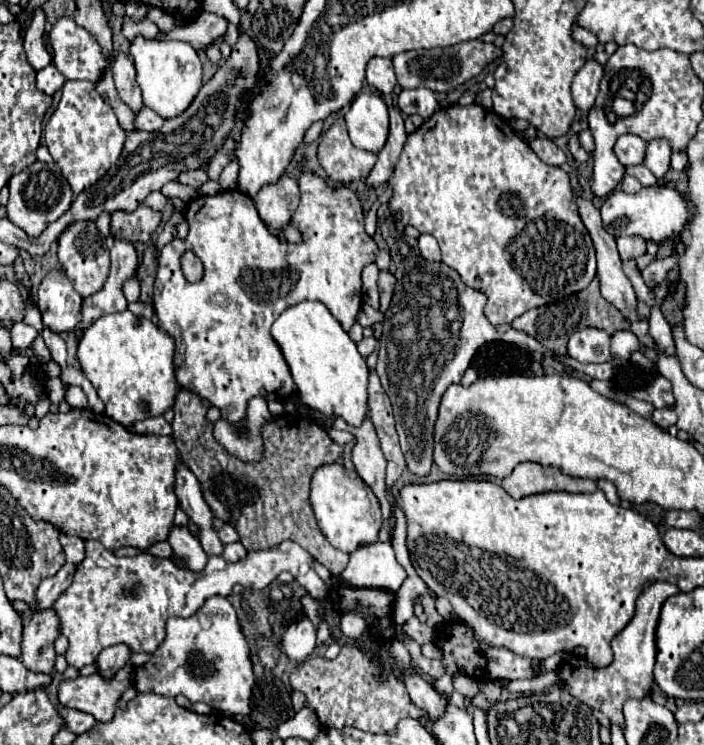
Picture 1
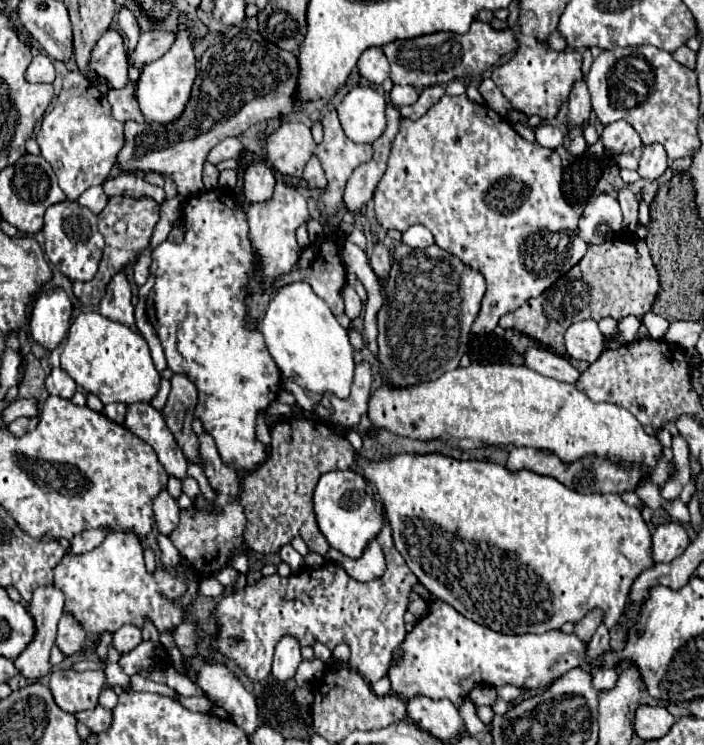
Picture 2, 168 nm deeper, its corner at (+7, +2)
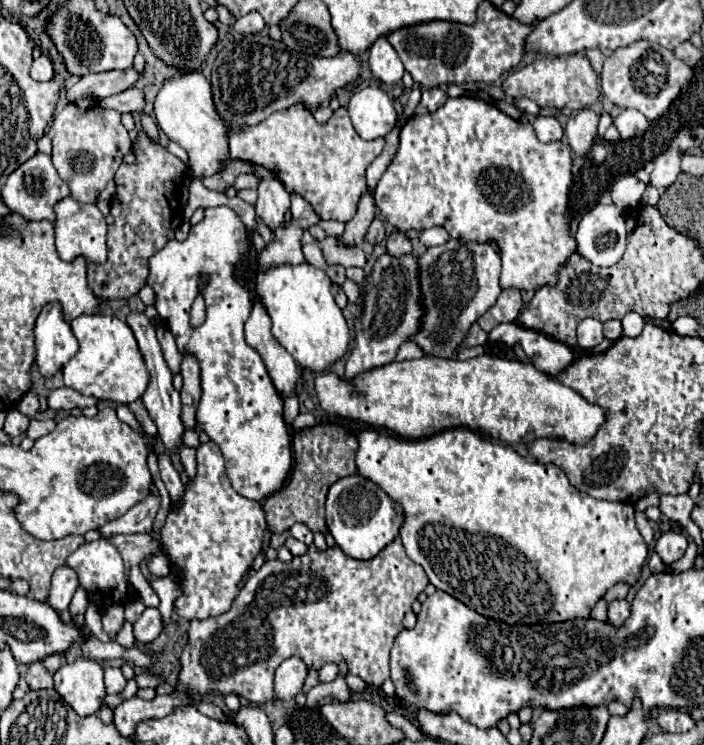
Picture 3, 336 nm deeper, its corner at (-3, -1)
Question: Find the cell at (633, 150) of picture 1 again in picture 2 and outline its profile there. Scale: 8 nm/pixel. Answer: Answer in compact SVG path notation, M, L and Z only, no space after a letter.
M616 121L604 127L602 143L608 153L624 153L624 155L632 155L636 149L642 147L638 133L626 121Z

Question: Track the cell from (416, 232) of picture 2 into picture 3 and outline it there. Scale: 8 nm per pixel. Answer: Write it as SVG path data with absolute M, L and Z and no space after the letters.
M434 226L434 228L428 228L428 230L424 230L424 232L422 232L422 236L420 236L420 240L422 240L422 244L426 244L426 246L430 248L430 246L446 244L446 242L450 240L450 236L448 236L448 232L446 232L444 228L440 228L440 226Z

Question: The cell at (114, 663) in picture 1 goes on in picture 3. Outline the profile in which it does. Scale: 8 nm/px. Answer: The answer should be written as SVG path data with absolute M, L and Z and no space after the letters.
M146 608L134 624L134 636L140 644L150 644L164 630L162 614L158 608Z

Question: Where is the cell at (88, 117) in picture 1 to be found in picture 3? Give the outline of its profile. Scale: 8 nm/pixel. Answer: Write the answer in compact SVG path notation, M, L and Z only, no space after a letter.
M90 98L64 106L54 116L48 134L52 138L52 162L60 178L70 186L70 196L78 202L96 202L96 196L114 178L122 158L132 152L132 140L120 122L120 112L106 110Z

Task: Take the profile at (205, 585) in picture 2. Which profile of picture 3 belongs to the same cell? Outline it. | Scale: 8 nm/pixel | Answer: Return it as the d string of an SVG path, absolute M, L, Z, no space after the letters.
M154 578L154 580L150 580L150 586L154 588L154 592L158 594L158 598L160 598L160 606L158 606L158 610L162 612L162 618L164 618L164 624L170 620L170 614L172 614L172 604L174 604L174 600L178 598L178 586L174 584L174 580L172 578Z

